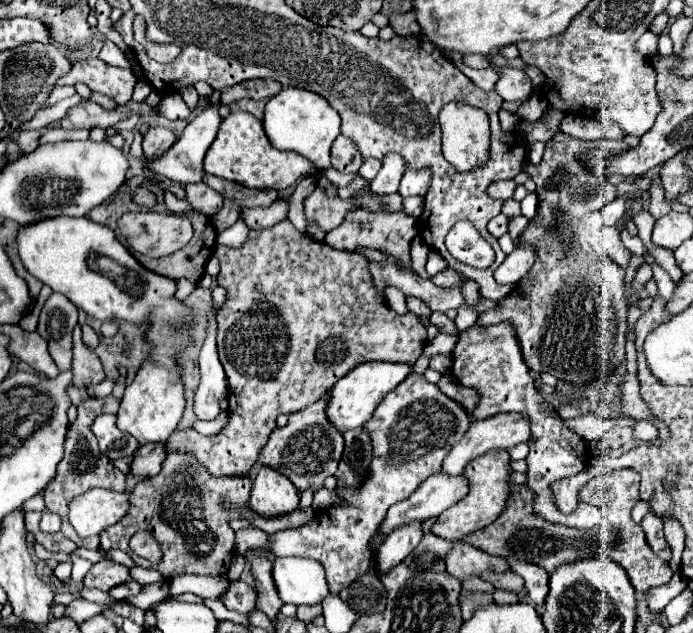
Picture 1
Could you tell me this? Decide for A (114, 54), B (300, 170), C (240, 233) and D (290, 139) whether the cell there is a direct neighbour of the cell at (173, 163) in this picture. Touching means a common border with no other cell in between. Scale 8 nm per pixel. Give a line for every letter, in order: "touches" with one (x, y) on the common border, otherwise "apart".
A: apart
B: touches (210, 148)
C: apart
D: apart

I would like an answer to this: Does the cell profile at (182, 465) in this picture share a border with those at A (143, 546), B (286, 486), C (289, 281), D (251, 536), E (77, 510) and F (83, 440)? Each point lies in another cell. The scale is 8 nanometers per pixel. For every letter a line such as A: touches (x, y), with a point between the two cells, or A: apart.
A: touches (154, 538)
B: touches (250, 490)
C: touches (205, 468)
D: touches (234, 541)
E: touches (118, 519)
F: touches (99, 541)

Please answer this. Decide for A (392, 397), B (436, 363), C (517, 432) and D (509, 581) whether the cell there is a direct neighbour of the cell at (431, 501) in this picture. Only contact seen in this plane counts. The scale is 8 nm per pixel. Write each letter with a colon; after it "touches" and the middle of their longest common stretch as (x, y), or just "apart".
A: touches (405, 498)
B: apart
C: touches (449, 474)
D: apart

